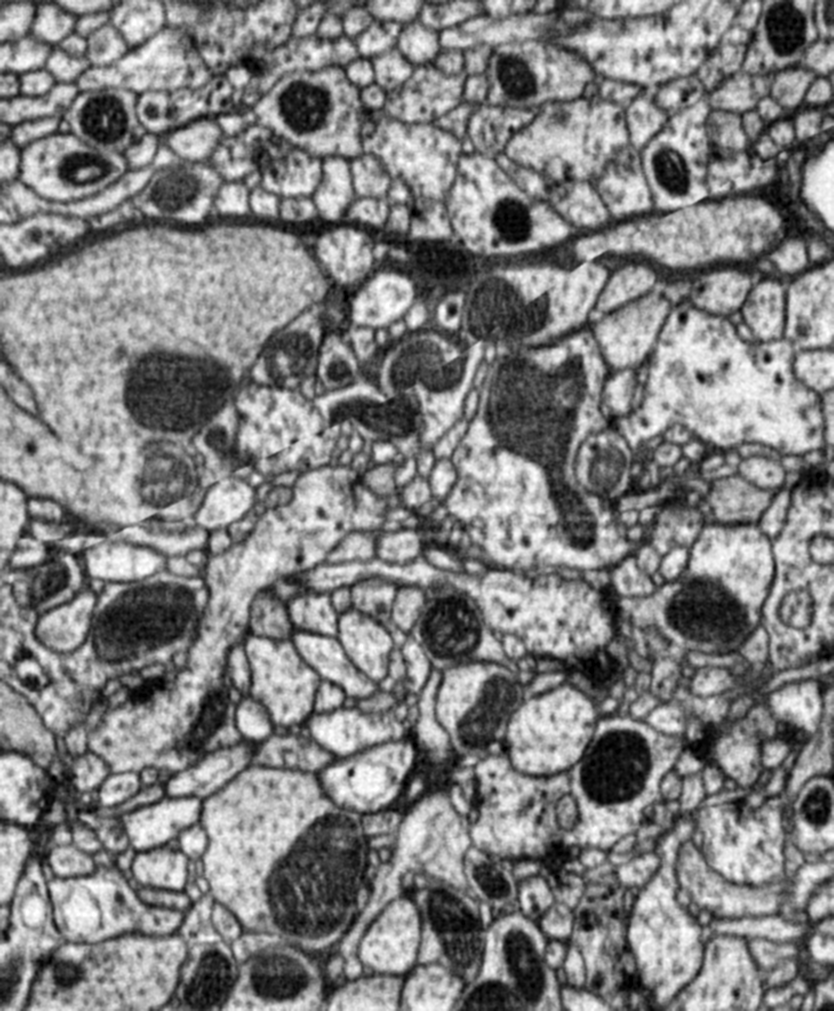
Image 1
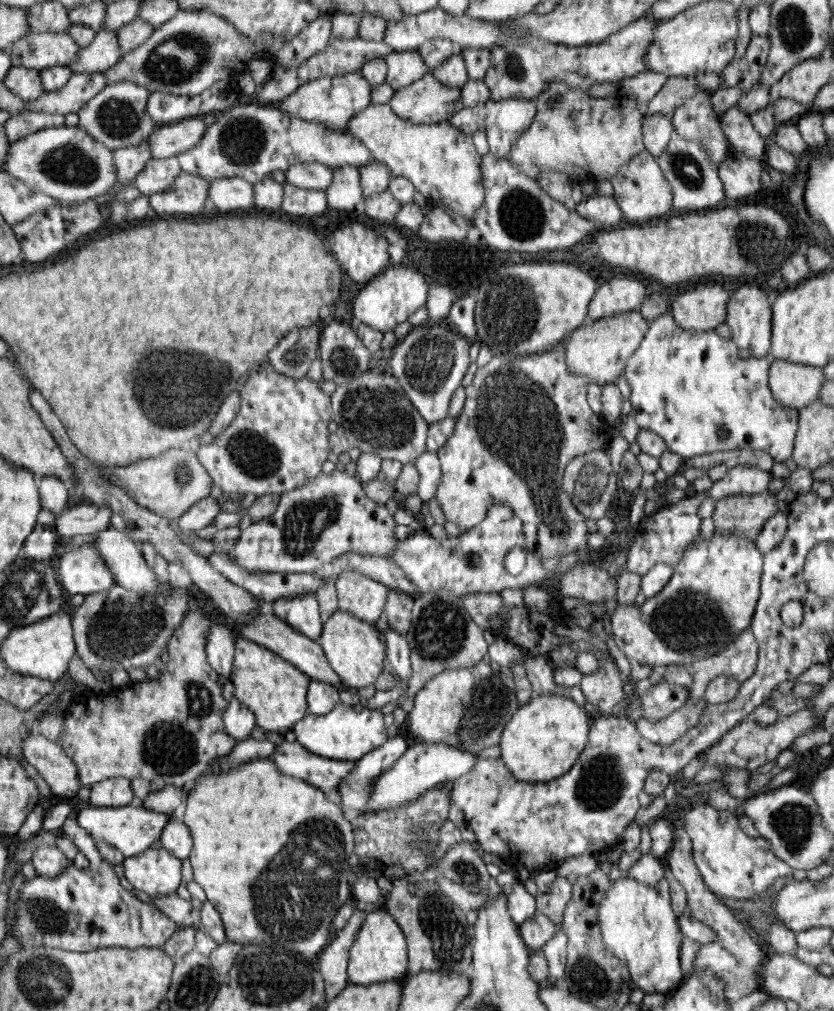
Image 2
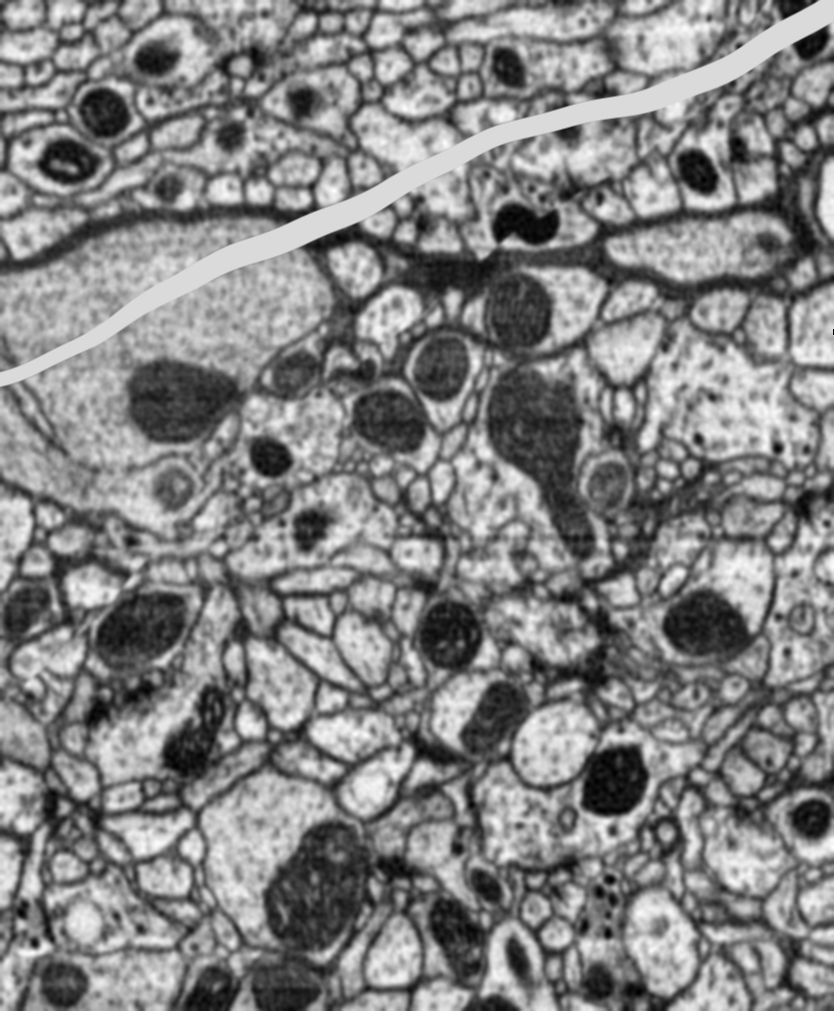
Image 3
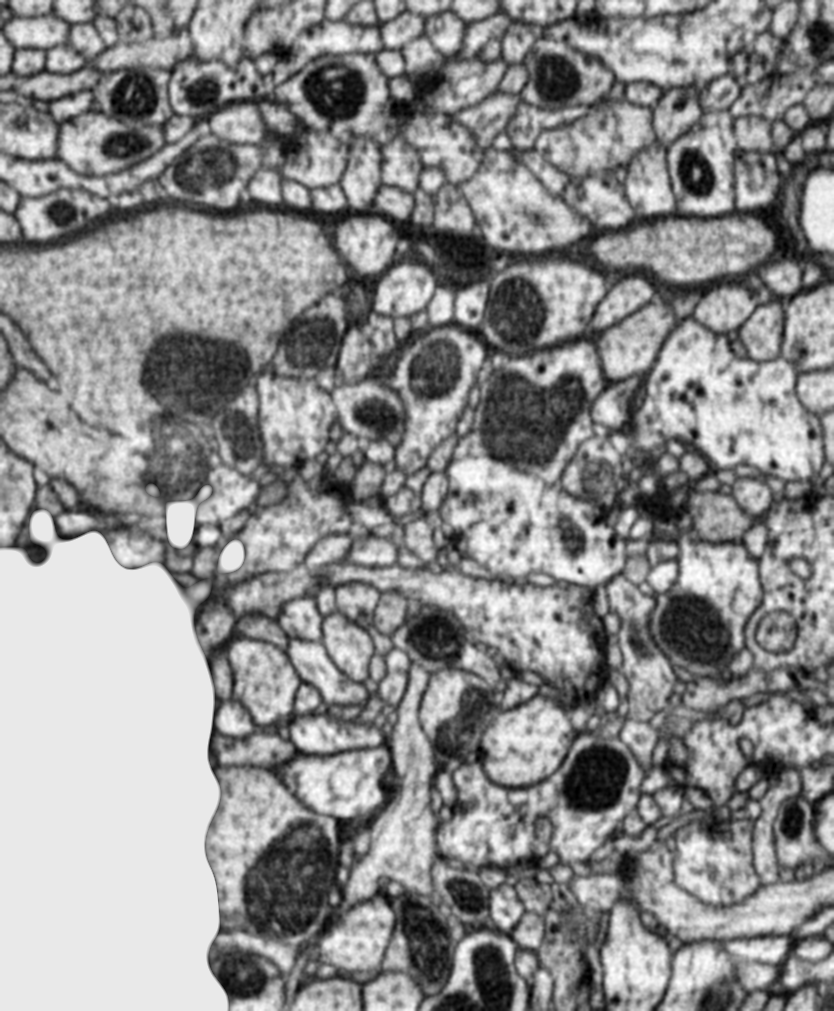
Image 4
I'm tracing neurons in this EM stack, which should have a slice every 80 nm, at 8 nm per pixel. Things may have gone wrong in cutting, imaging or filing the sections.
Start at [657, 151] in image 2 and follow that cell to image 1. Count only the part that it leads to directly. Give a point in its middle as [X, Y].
[644, 119]

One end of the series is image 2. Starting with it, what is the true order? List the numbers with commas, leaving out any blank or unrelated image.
2, 3, 1, 4

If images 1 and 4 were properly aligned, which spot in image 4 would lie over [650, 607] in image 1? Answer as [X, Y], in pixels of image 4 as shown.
[634, 623]

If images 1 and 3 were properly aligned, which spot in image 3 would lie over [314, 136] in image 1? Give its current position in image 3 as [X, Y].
[313, 128]

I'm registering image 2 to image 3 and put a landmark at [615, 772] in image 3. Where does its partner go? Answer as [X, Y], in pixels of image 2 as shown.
[602, 768]

